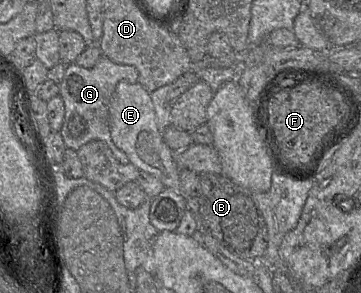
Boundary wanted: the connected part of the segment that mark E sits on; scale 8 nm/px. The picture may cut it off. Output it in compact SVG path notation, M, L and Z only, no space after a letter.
M119 82L109 105L109 128L113 143L125 153L138 170L157 177L165 186L182 192L180 168L174 160L174 151L164 142L157 123L150 93L138 82Z

